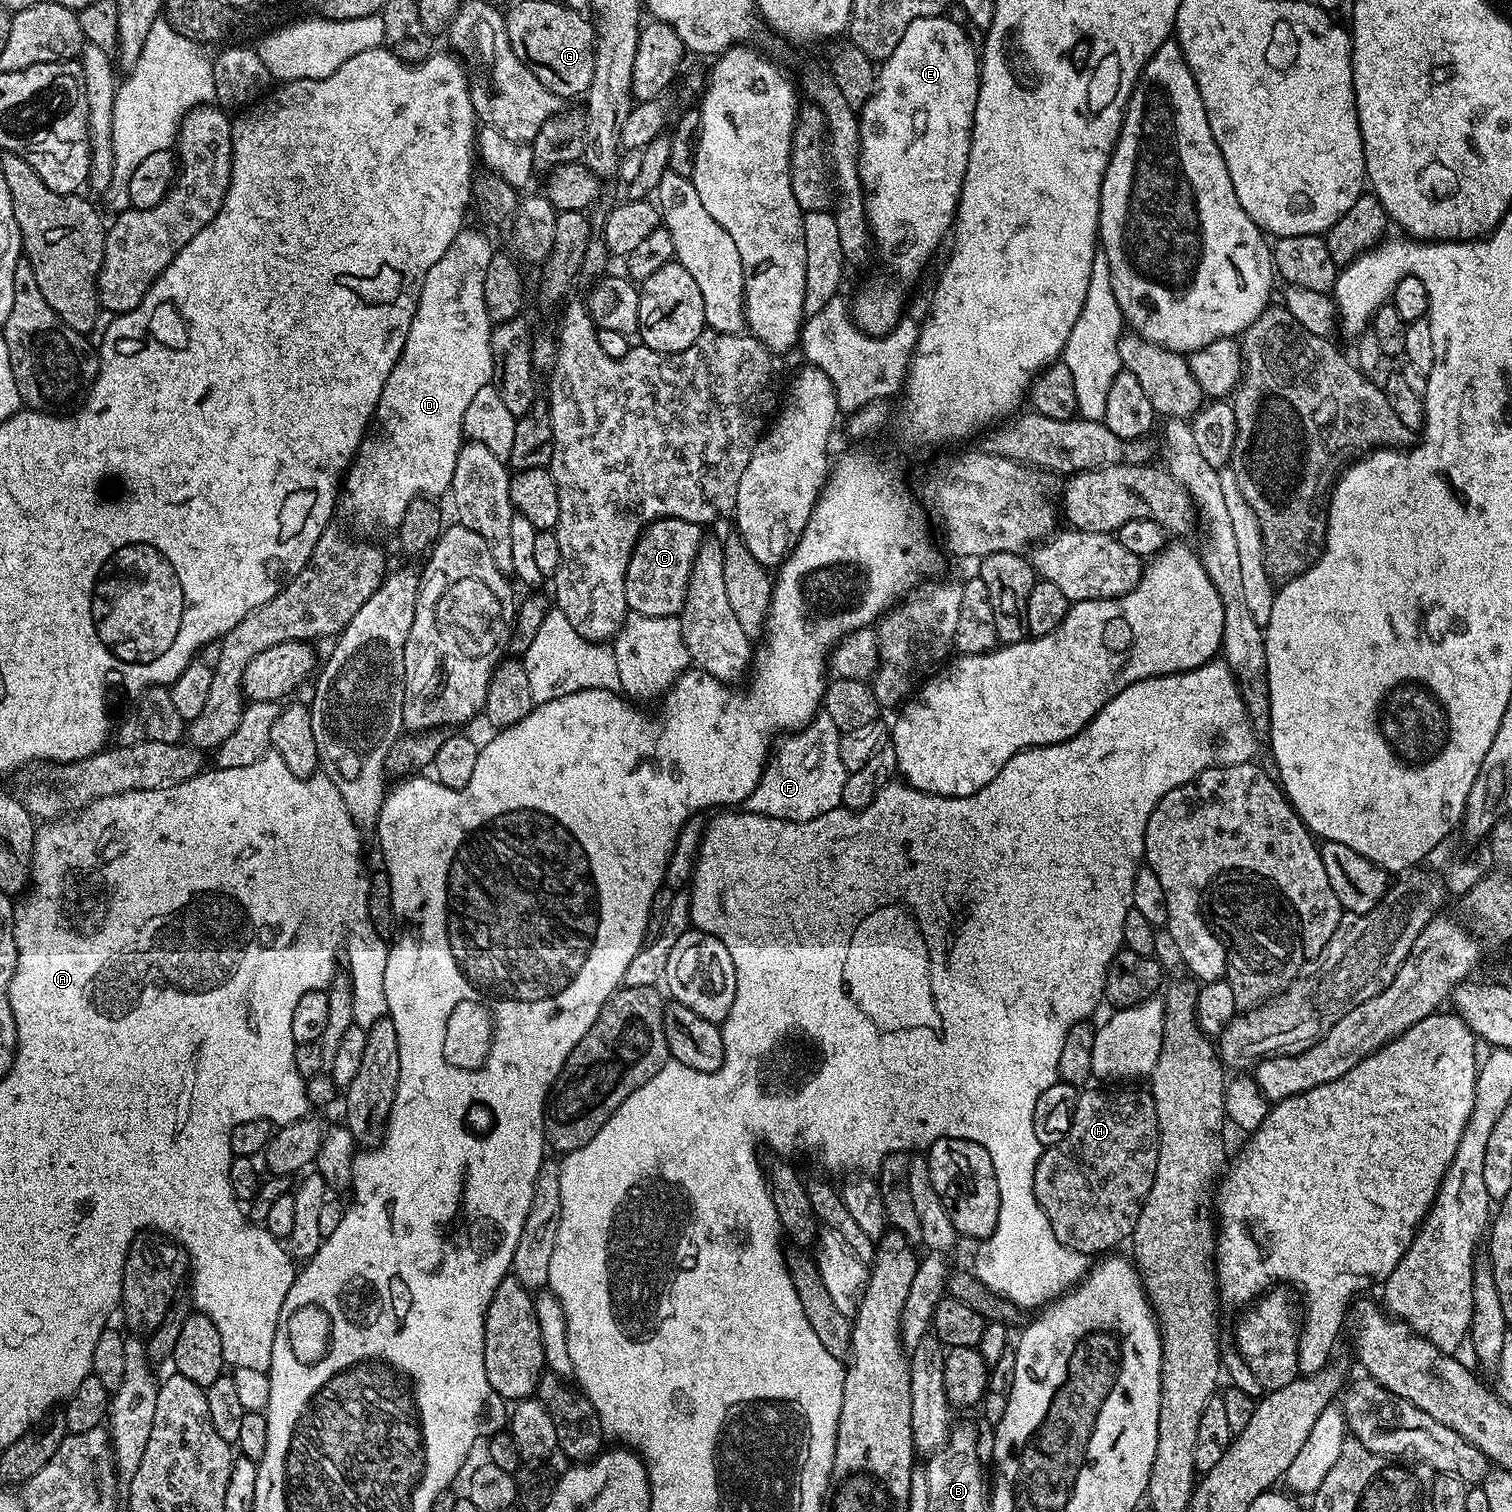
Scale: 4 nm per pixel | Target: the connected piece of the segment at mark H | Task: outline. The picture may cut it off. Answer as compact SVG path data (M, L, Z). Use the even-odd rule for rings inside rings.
M1098 1086L1102 1088L1089 1087L1089 1092L1081 1091L1076 1098L1076 1109L1072 1115L1070 1122L1070 1130L1066 1130L1066 1138L1062 1138L1062 1142L1047 1145L1041 1151L1038 1158L1038 1166L1034 1170L1034 1194L1036 1201L1040 1203L1040 1208L1046 1214L1046 1218L1050 1222L1050 1226L1054 1230L1054 1238L1058 1238L1058 1242L1062 1242L1070 1250L1075 1252L1083 1252L1085 1256L1095 1257L1095 1252L1099 1254L1108 1254L1116 1248L1120 1243L1127 1241L1131 1237L1134 1226L1138 1222L1138 1214L1140 1207L1144 1205L1146 1194L1150 1194L1150 1186L1154 1182L1154 1174L1158 1170L1158 1146L1160 1139L1158 1138L1158 1114L1154 1110L1154 1098L1151 1091L1131 1092L1128 1086Z

